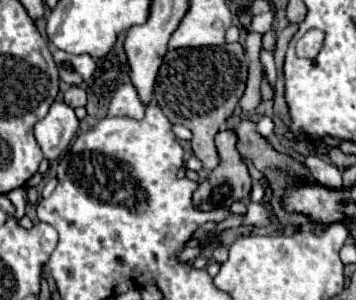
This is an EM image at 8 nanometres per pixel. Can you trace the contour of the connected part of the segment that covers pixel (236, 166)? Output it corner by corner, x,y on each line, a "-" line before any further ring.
229,129
217,133
215,145
217,145
217,153
219,153
219,165
209,173
209,177
205,181
199,183
197,191
193,193
193,205
197,209
211,211
211,209
217,209
217,207
229,207
231,203
249,197
249,193
251,193
251,177
249,177
247,167
243,165
241,155
235,149
235,141
237,141
237,137

